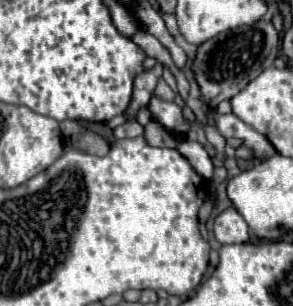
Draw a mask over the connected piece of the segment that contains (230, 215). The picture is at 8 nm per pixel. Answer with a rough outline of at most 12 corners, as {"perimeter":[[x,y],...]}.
{"perimeter":[[233,207],[215,219],[219,243],[247,243],[247,221]]}

